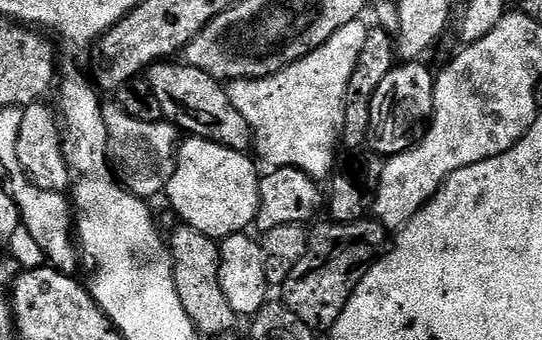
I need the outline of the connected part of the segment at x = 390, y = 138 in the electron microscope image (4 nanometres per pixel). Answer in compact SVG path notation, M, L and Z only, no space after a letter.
M399 62L389 74L385 74L385 79L381 86L377 86L377 94L373 94L373 106L369 114L369 134L367 144L377 155L382 158L390 158L408 152L409 149L422 140L424 134L431 126L431 121L435 119L435 78L436 73L430 72L423 62Z

